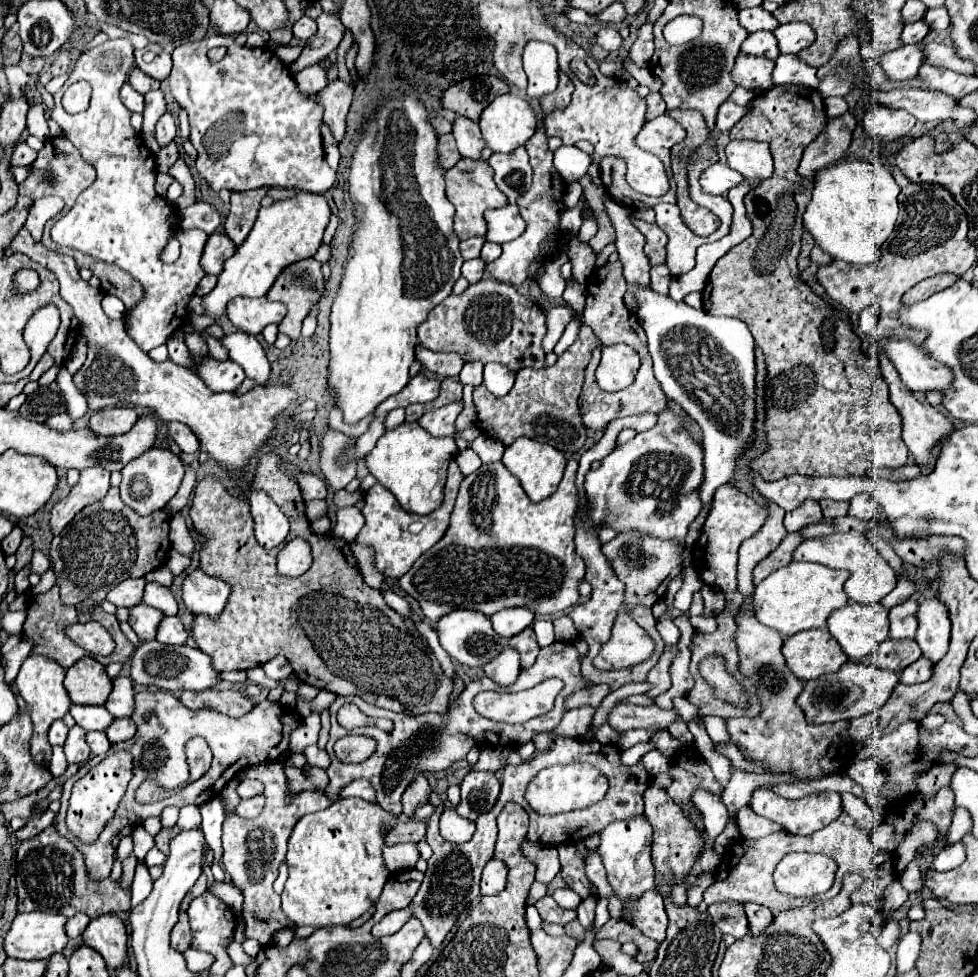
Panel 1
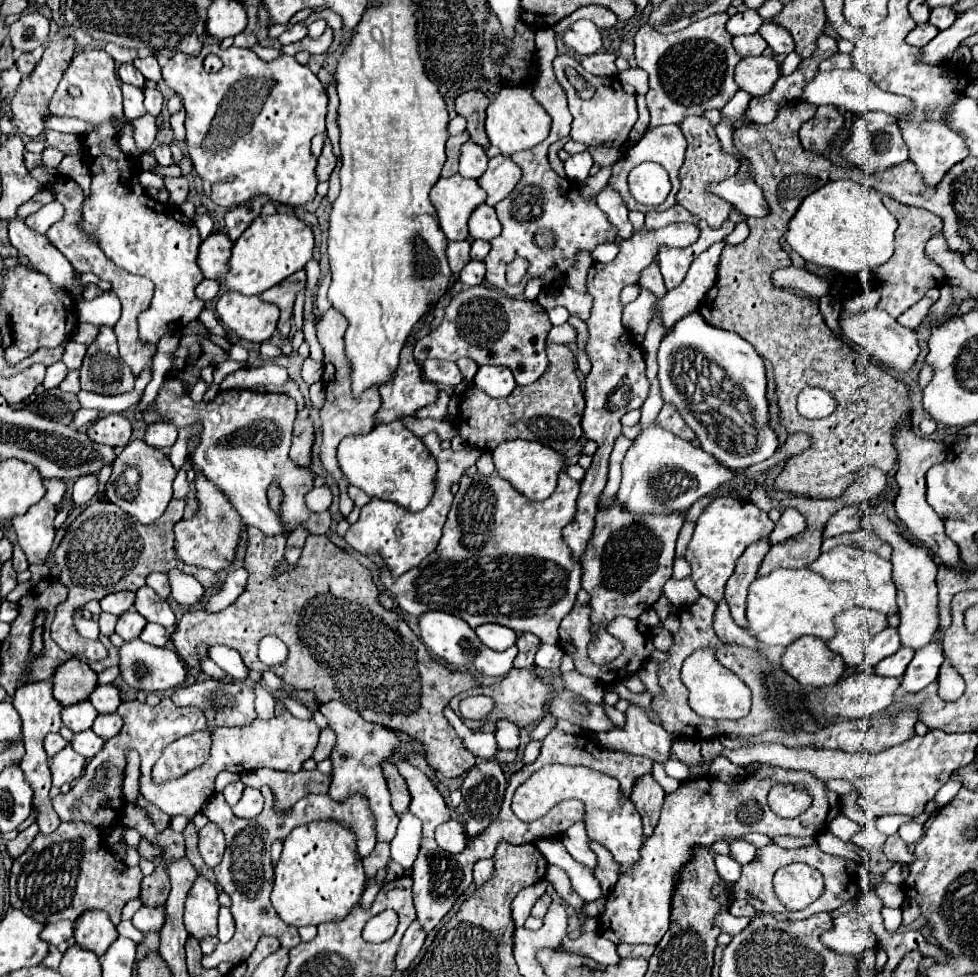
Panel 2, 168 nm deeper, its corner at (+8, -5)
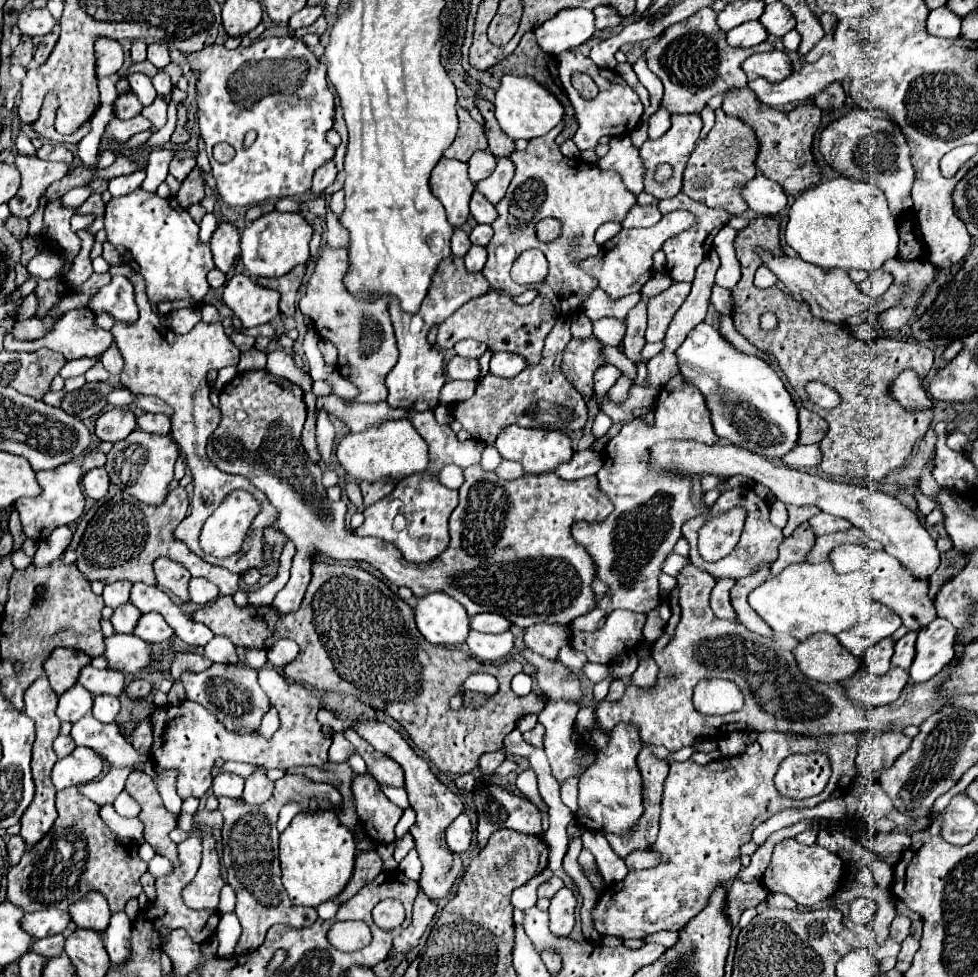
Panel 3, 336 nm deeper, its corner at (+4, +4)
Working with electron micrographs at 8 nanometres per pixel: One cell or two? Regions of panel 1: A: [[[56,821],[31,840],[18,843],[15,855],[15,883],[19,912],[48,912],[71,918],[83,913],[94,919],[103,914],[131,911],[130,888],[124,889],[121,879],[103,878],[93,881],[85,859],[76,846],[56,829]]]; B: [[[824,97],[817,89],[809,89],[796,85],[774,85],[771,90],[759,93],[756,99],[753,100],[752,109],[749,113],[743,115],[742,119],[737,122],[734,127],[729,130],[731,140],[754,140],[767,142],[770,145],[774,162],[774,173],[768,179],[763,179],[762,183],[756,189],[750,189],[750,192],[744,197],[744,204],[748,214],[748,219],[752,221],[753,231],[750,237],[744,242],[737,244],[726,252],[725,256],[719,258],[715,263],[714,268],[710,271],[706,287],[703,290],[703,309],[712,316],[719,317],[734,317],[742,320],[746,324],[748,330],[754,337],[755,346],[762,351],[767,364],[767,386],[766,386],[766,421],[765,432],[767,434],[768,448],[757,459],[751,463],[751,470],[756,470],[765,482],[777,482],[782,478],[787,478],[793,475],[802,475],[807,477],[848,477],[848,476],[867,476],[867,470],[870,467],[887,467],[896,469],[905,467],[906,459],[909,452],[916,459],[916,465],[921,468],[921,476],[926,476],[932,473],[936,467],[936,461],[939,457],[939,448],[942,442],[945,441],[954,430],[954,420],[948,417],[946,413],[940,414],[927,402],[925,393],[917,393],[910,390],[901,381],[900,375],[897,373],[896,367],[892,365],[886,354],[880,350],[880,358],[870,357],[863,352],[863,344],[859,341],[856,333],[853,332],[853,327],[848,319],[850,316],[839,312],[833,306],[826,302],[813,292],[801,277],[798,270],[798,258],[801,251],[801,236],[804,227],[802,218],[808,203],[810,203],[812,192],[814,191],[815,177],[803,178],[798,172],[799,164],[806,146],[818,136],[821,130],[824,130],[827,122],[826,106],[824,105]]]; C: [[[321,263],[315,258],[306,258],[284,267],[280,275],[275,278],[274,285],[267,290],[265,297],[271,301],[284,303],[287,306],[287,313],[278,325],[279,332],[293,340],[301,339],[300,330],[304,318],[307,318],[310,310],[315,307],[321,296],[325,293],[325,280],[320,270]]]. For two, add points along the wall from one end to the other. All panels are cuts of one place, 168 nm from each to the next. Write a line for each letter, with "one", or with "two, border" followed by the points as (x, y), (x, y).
A: one
B: two, border (877, 358), (888, 386), (889, 401), (897, 409), (901, 420), (901, 439), (909, 451)
C: one

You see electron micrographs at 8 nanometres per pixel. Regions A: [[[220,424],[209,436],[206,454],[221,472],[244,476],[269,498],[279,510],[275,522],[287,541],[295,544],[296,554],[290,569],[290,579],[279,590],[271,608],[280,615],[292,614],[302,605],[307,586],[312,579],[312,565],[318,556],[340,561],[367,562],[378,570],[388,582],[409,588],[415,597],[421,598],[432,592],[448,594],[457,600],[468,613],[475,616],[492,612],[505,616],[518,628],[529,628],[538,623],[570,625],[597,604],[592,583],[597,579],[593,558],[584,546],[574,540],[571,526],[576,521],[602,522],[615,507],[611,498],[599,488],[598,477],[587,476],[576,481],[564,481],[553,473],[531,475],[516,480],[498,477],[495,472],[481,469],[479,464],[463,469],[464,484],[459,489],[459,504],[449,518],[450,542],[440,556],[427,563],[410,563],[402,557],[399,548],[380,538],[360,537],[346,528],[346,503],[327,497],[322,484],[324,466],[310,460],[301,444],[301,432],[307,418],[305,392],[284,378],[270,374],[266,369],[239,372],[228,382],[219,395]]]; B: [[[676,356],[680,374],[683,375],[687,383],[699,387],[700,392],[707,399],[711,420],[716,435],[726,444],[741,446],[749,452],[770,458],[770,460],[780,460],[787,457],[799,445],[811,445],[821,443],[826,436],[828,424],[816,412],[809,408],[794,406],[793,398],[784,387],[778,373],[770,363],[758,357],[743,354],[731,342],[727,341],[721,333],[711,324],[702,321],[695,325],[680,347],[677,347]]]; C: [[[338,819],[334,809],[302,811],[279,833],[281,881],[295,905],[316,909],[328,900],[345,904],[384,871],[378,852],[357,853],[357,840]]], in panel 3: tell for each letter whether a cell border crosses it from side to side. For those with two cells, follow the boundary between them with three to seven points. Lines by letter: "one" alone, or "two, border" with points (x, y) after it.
A: one
B: two, border (799, 409), (797, 411), (799, 444)
C: two, border (357, 853), (354, 857), (351, 875), (334, 899)

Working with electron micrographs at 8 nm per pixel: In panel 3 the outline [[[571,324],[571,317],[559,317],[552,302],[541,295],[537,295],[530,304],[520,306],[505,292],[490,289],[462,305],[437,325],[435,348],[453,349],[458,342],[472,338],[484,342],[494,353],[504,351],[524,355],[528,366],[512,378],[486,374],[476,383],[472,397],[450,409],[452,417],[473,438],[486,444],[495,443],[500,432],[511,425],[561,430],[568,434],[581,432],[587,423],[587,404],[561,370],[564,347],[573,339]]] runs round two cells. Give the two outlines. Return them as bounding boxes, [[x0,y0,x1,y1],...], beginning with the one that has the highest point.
[[435,289,558,365],[450,317,587,444]]

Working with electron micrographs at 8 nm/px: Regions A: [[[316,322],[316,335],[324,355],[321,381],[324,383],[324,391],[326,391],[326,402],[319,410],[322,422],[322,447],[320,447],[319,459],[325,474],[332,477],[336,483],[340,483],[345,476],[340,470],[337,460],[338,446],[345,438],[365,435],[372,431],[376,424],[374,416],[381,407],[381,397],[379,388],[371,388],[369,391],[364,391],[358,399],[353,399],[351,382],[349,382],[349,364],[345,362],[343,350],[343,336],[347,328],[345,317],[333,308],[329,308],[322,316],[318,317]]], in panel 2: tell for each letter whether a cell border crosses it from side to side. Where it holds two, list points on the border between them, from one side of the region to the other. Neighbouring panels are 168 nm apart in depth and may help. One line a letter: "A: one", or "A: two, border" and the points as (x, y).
A: one

